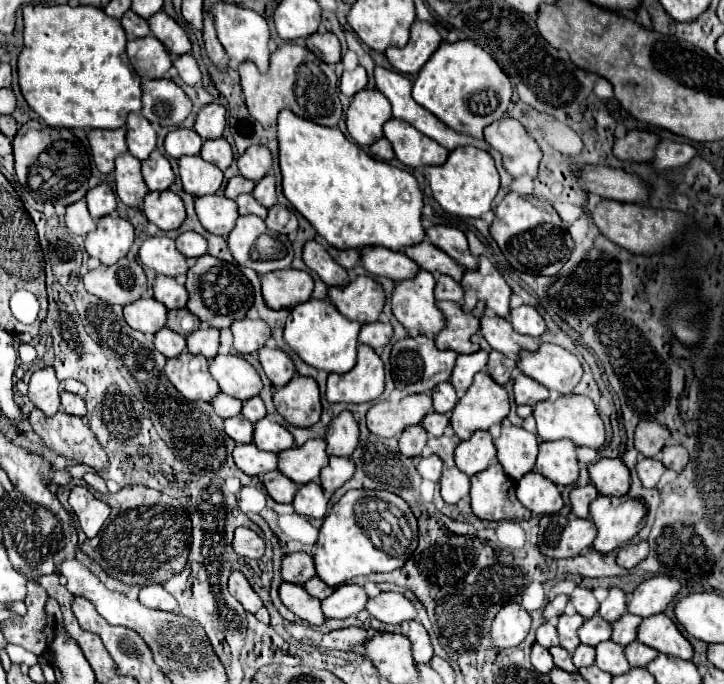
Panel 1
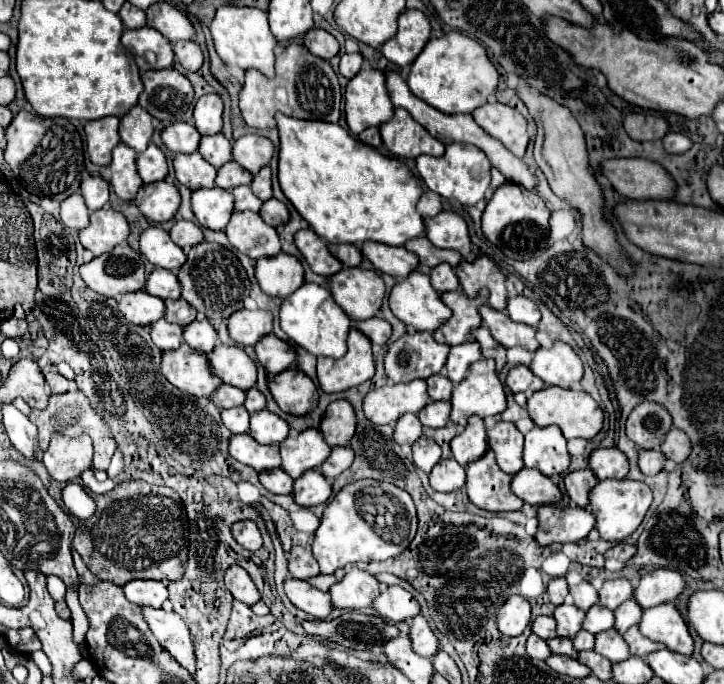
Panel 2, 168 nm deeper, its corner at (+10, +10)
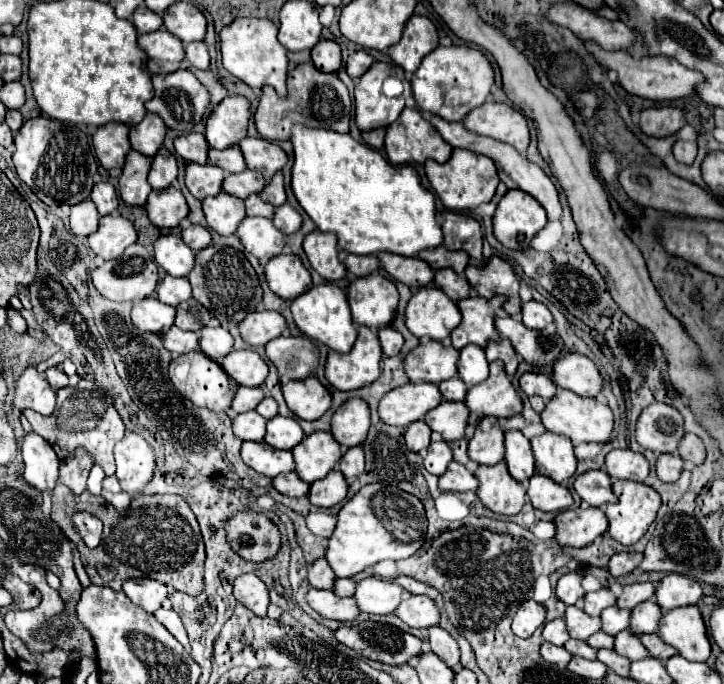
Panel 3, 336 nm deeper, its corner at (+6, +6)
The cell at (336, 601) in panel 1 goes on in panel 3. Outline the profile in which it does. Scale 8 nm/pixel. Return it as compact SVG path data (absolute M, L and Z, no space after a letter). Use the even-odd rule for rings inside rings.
M376 577L362 579L356 587L354 599L358 601L358 607L364 613L376 613L376 615L390 615L400 605L400 601L406 597L406 589L388 583Z

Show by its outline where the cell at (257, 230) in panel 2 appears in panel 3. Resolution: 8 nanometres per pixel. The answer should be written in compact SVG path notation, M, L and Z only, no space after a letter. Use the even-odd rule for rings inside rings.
M246 217L238 227L238 237L242 245L262 263L280 255L286 243L284 233L280 233L266 217Z

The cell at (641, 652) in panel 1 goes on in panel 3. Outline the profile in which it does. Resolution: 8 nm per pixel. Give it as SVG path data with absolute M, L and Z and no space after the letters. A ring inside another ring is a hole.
M642 635L642 643L650 651L650 655L656 657L656 659L660 659L660 661L668 661L672 655L678 653L674 647L666 645L658 635Z

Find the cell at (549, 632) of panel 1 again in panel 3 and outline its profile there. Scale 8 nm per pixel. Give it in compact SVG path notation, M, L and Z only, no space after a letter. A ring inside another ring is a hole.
M554 619L554 621L546 623L542 633L544 633L544 639L546 639L546 641L550 641L550 643L554 643L554 645L558 645L558 647L562 647L562 645L570 639L564 619Z

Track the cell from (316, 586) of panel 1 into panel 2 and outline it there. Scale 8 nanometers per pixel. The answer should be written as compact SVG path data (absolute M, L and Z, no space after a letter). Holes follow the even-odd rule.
M316 575L316 577L310 577L308 579L308 583L314 585L316 589L320 589L320 591L328 591L334 581L336 581L334 575Z

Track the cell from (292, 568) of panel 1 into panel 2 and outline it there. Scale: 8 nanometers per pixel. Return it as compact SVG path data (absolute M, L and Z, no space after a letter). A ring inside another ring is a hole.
M292 547L286 553L286 559L288 559L288 573L296 579L308 579L320 573L314 555L304 547Z

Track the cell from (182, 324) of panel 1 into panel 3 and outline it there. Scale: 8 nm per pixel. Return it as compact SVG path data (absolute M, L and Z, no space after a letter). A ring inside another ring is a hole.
M194 297L180 303L176 309L178 309L176 327L184 331L200 331L210 319L210 313L198 301L194 301Z

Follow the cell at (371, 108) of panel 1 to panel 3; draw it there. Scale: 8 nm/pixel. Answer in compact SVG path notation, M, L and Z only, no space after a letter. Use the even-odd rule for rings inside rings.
M372 63L372 67L356 81L354 89L354 107L356 107L356 125L360 131L372 131L378 127L388 127L404 109L406 97L412 95L410 81L404 77L404 71L394 63ZM386 77L398 77L404 83L404 93L400 97L388 99L382 93L382 83Z

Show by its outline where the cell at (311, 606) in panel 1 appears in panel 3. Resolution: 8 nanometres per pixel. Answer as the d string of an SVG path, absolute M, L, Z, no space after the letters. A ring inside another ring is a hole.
M310 589L306 595L308 603L312 609L316 609L322 617L334 619L334 621L354 621L362 611L358 609L354 599L344 599L338 597L332 591L322 591L322 589Z

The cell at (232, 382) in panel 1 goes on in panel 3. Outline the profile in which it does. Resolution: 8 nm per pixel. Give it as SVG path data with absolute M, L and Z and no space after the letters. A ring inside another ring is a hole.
M254 349L232 351L220 361L220 365L238 385L246 387L262 385L268 375L268 365Z

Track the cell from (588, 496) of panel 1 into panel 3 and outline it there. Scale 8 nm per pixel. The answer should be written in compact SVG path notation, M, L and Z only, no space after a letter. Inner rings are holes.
M602 469L578 475L574 481L574 489L582 497L582 501L592 507L602 507L610 501L618 501L612 491L612 479Z

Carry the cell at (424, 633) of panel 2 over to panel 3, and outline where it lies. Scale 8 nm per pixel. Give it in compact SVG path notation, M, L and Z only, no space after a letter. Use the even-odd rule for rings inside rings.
M430 627L428 629L430 635L428 635L428 643L430 643L430 649L450 667L458 665L460 661L460 649L458 649L458 643L456 639L444 631L442 627Z

